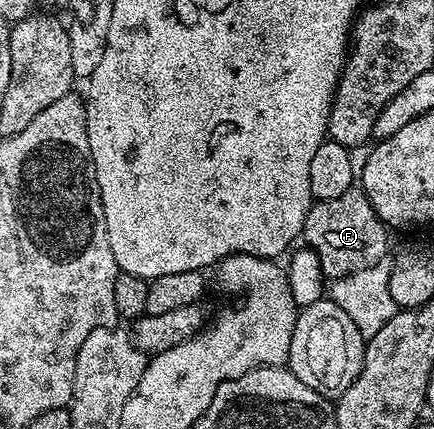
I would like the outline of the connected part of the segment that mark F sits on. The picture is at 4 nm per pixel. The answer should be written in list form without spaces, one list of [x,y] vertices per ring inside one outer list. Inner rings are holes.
[[[358,186],[349,188],[340,194],[340,198],[314,200],[302,227],[305,247],[316,254],[323,277],[331,281],[380,262],[380,258],[388,255],[389,234],[388,225],[379,218],[376,210],[372,210],[372,202],[368,202],[365,192]]]

